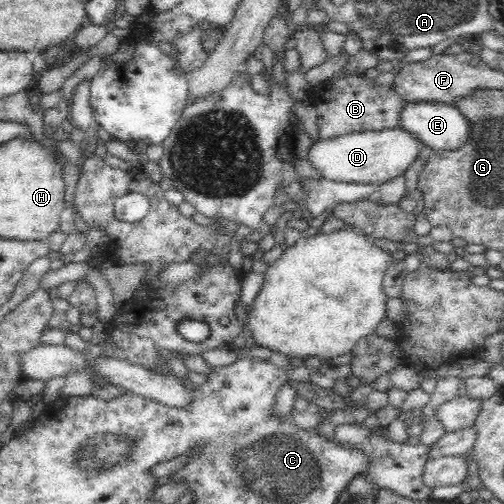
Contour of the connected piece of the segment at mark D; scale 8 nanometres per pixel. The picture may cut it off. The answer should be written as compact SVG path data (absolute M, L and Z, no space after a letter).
M394 127L393 129L366 130L346 133L331 139L318 139L308 150L308 162L328 180L354 184L378 184L404 175L408 166L416 160L420 140L410 133Z

